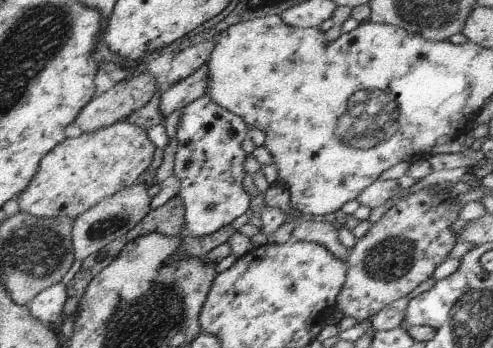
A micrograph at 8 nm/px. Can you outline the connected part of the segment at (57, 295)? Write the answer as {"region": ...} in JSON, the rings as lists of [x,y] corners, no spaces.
{"region":[[[61,282],[40,291],[28,304],[32,317],[38,321],[54,326],[60,317],[68,299],[67,286]]]}

